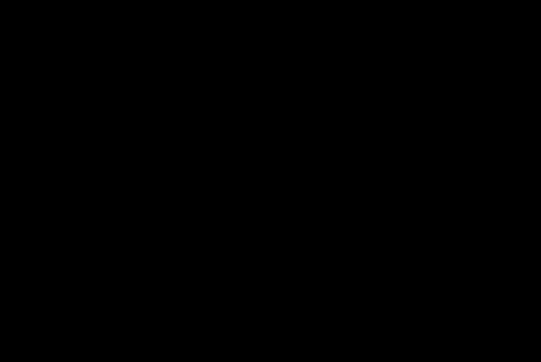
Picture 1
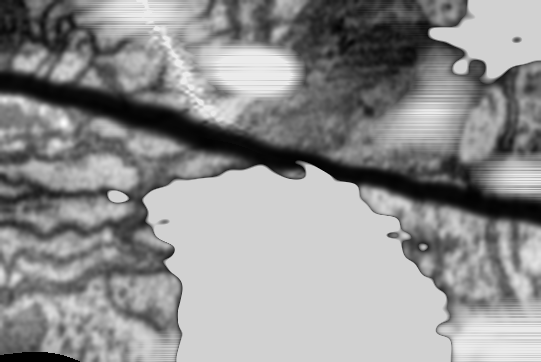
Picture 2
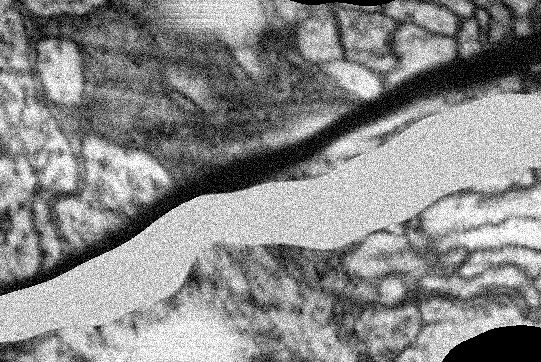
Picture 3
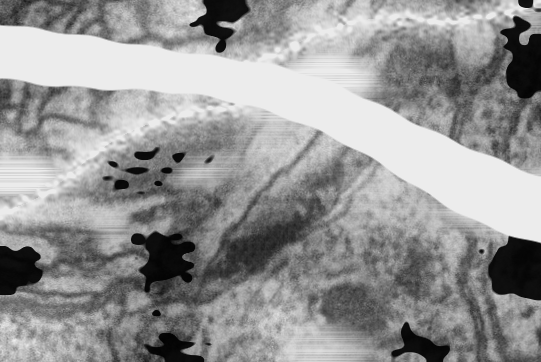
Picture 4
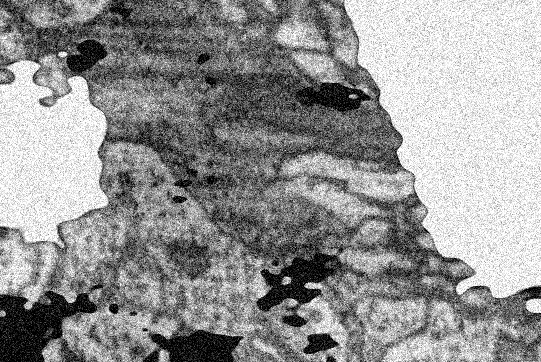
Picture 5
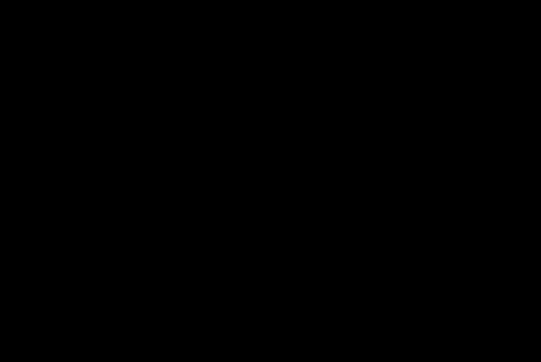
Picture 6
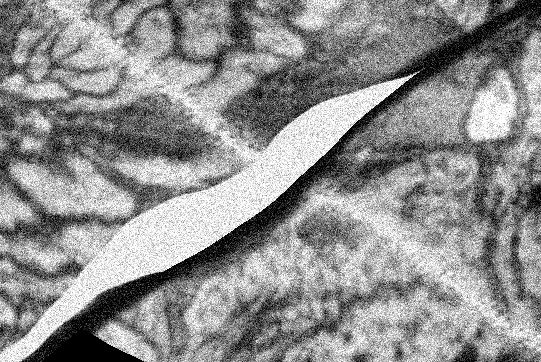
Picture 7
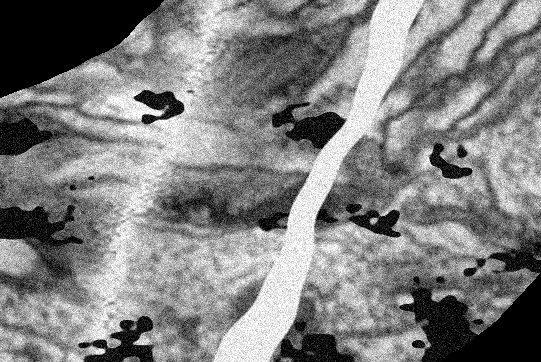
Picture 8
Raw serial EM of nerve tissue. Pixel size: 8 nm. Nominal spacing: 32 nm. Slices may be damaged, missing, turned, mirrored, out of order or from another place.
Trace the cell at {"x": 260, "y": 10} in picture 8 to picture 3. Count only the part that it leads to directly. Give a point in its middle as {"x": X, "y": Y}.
{"x": 354, "y": 79}

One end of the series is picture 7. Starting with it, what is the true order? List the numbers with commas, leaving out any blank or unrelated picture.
7, 2, 5, 3, 8, 4

